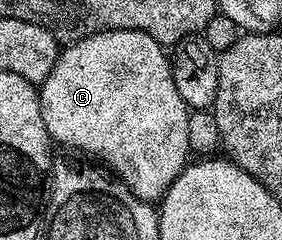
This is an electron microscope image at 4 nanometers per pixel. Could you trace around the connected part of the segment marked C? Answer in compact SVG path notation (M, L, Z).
M104 30L100 34L92 34L88 38L77 40L75 44L63 47L58 53L58 61L56 66L52 68L52 74L48 74L48 78L38 88L38 97L40 98L40 110L44 118L44 126L48 130L51 141L55 145L68 144L72 148L80 148L88 155L95 156L95 158L90 157L95 161L103 160L103 162L98 162L105 165L118 179L123 180L140 200L161 201L172 186L172 182L176 182L176 178L188 163L188 157L191 155L190 143L188 142L188 118L191 109L186 107L184 98L180 98L180 90L176 90L176 82L172 78L170 56L167 49L158 44L156 38L152 38L140 30Z

